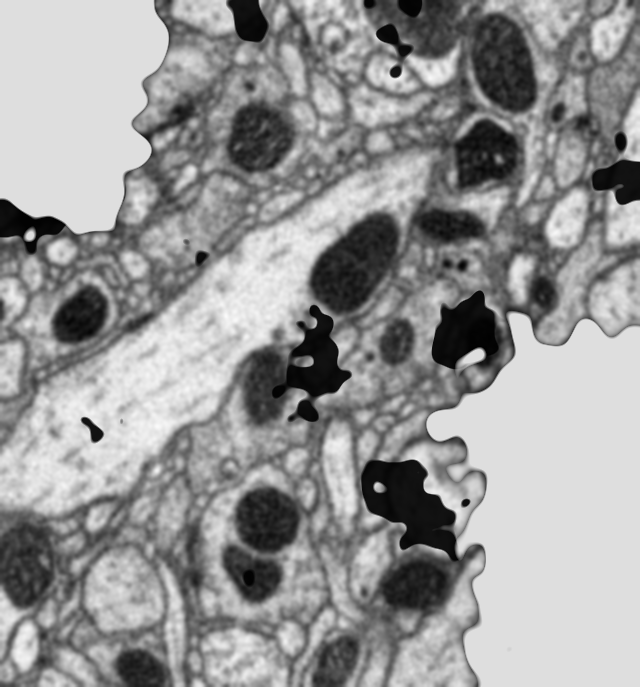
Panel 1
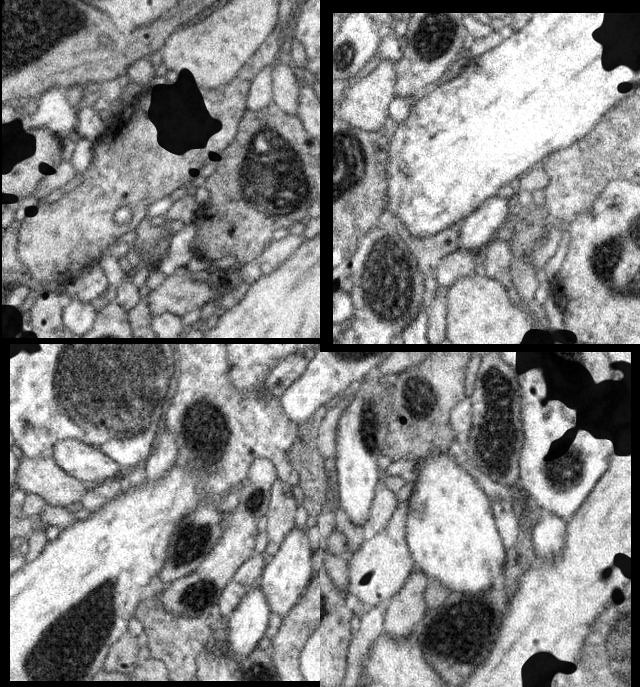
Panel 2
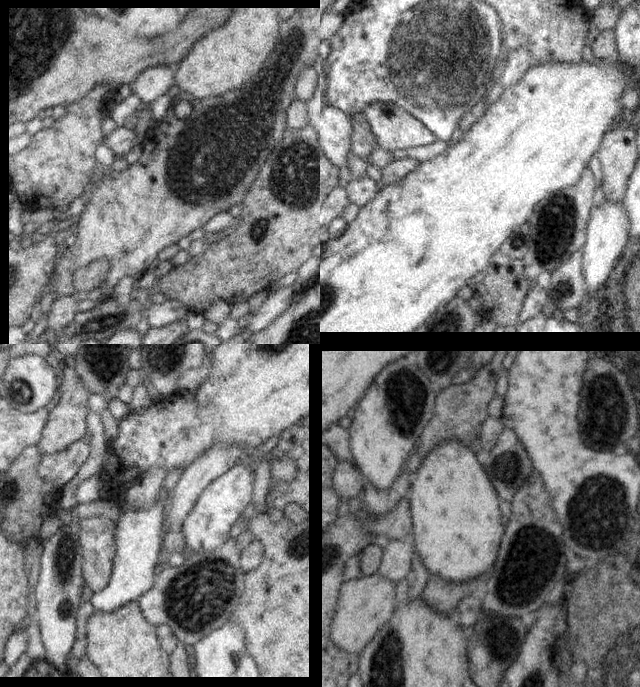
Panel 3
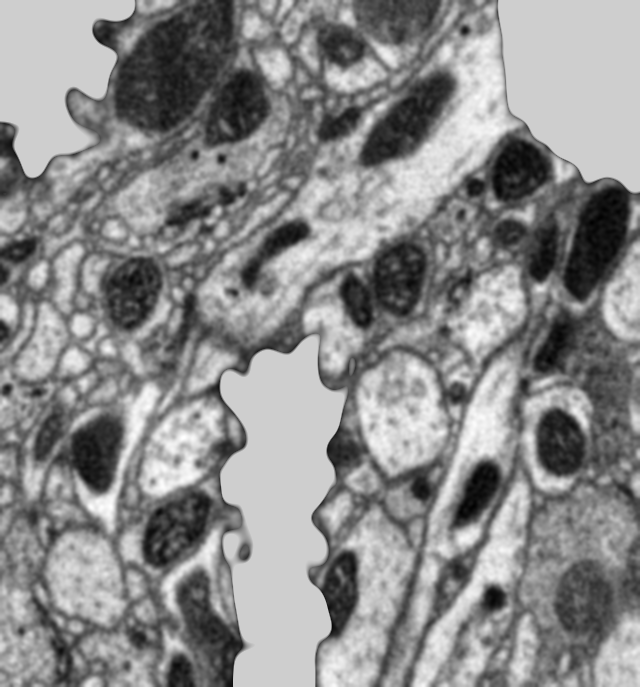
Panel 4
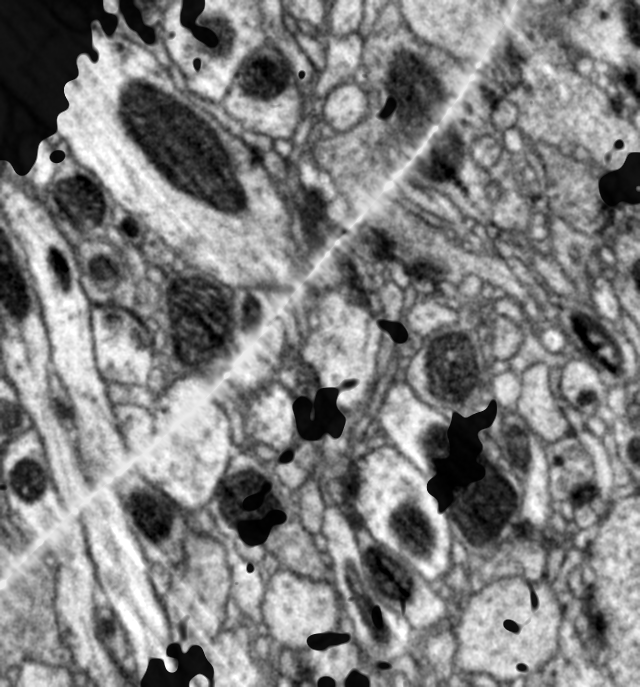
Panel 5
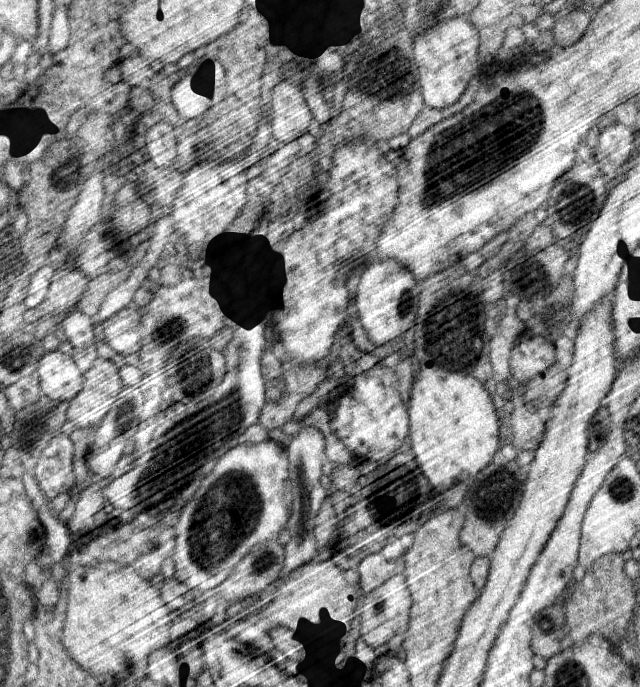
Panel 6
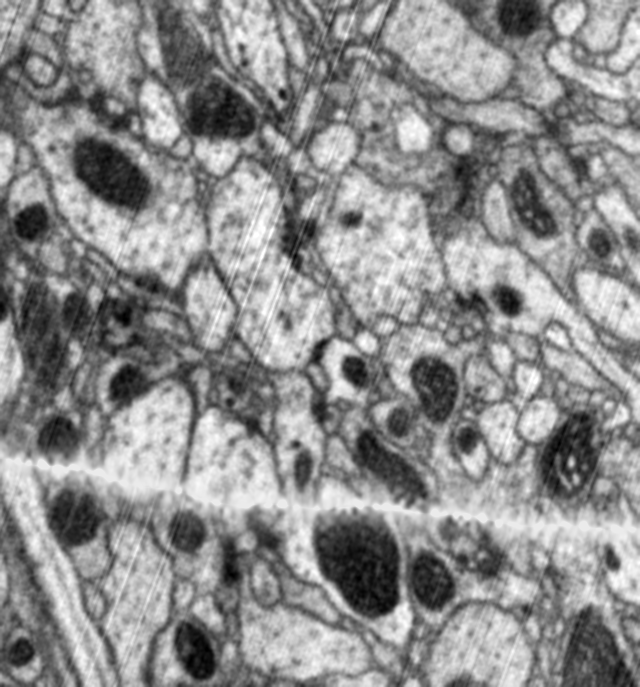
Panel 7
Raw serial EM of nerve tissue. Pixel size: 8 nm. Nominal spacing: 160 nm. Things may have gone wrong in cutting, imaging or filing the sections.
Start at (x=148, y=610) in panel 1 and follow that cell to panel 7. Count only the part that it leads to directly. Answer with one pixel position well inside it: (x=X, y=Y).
(x=479, y=643)

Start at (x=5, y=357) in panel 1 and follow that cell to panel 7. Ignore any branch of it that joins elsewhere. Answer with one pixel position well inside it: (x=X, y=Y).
(x=496, y=423)

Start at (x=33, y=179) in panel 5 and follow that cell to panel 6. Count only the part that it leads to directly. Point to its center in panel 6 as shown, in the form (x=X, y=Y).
(x=615, y=144)

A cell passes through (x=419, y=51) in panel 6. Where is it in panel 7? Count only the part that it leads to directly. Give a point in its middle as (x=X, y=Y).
(x=161, y=121)

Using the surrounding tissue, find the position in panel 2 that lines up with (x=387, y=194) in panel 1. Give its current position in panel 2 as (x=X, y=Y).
(x=87, y=579)

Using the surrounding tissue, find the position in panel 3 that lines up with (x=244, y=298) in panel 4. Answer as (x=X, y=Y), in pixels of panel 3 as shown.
(x=282, y=358)

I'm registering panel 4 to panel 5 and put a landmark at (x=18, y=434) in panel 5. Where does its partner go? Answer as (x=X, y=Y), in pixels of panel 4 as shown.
(x=582, y=403)

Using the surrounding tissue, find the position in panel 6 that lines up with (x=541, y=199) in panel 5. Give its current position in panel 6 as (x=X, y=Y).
(x=92, y=192)

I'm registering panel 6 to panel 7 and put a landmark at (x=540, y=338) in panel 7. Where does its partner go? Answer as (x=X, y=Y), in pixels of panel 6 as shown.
(x=65, y=291)

